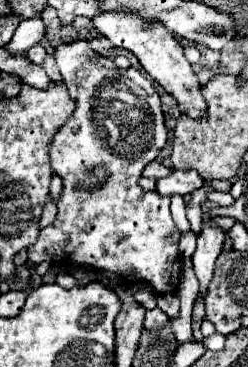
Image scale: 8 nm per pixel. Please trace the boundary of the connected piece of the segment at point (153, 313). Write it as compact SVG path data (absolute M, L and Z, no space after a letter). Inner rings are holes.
M154 308L150 312L146 312L146 320L144 320L144 328L146 330L154 330L154 328L162 328L168 324L168 316L160 310L160 308Z

